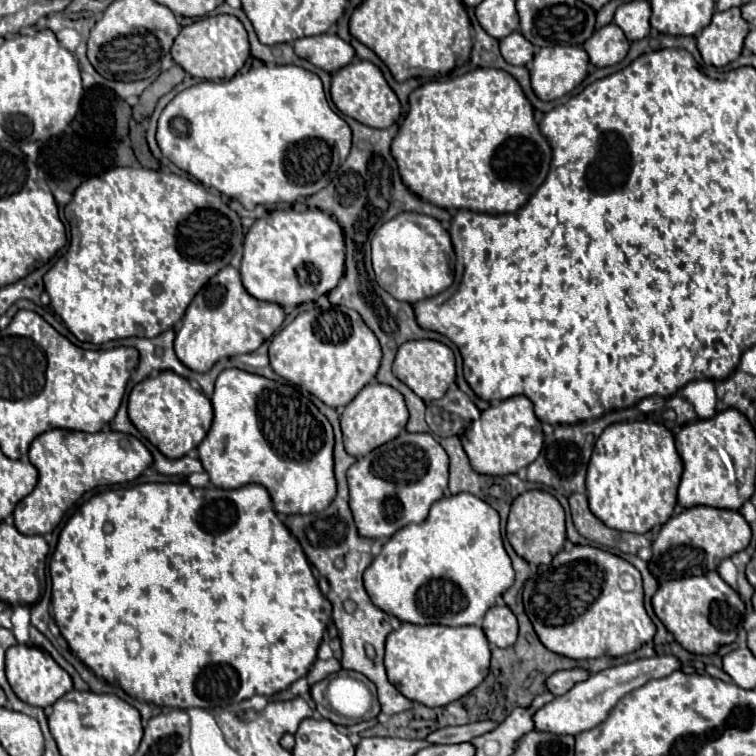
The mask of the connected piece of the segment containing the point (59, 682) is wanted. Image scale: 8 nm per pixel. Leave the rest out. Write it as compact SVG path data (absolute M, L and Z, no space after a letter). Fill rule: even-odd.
M16 644L12 648L8 648L6 652L6 678L14 690L14 694L30 704L30 706L40 706L46 708L50 704L54 704L60 696L64 696L66 692L72 690L72 678L70 674L60 668L54 658L50 654L46 654L46 650L30 646L30 644Z

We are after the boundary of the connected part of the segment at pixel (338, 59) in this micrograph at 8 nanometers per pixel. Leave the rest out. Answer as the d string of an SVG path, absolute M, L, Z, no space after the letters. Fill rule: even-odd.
M318 34L298 38L294 42L294 52L300 58L310 60L314 66L330 74L348 66L356 58L354 48L348 42L344 42L338 34Z

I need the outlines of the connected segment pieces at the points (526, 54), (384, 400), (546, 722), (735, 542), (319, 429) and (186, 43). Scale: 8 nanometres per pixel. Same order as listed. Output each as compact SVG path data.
M512 32L510 36L500 40L500 52L506 62L514 66L526 66L534 58L534 46L522 38L520 32Z
M380 382L368 384L358 392L358 396L344 408L340 416L346 452L354 458L366 456L370 450L394 440L406 426L406 422L408 422L408 410L402 394L398 394L398 390L394 390L392 386Z
M652 656L652 658L642 658L642 660L634 660L628 664L620 664L620 666L602 670L598 674L592 674L586 682L576 684L564 696L556 696L552 702L548 702L544 708L540 708L534 714L534 724L538 730L544 730L544 732L576 736L584 730L598 726L598 722L604 722L606 714L610 714L610 710L614 708L618 698L626 696L630 690L640 688L650 678L666 678L676 670L680 670L680 660L676 656Z
M694 506L678 516L672 516L652 544L654 558L648 562L650 572L660 580L676 580L684 576L702 576L716 570L722 560L742 552L750 544L752 532L740 512L718 510L710 506Z
M228 368L216 378L212 406L212 428L200 442L198 454L214 486L234 490L246 484L260 484L270 492L276 512L286 516L310 514L330 506L336 494L332 456L334 432L328 418L314 406L314 402L306 394L302 394L302 390L238 368Z
M216 14L202 18L190 26L184 26L174 40L172 58L190 76L204 80L230 80L250 56L248 34L242 22L230 14Z

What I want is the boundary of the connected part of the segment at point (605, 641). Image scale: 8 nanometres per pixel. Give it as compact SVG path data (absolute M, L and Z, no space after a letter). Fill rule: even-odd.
M574 546L570 552L562 550L556 554L552 564L538 566L536 574L524 584L524 608L526 614L540 638L540 642L562 656L584 660L584 658L600 658L600 656L624 656L638 650L642 644L653 641L656 626L644 610L642 602L642 578L640 572L620 556L604 552L594 546ZM622 574L630 574L636 580L636 588L632 592L622 592L618 588L618 578Z

